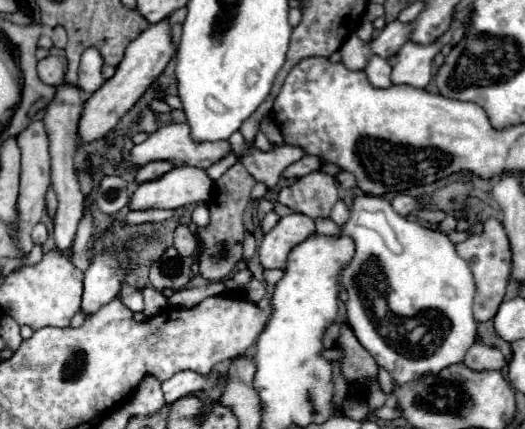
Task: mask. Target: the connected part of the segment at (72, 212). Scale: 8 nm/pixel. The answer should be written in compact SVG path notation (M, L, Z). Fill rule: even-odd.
M62 81L56 87L56 95L50 101L50 107L46 107L46 115L44 115L44 125L48 129L50 135L50 157L52 157L52 189L58 195L58 211L54 217L54 241L56 241L56 249L60 253L66 253L76 237L76 229L78 223L84 217L84 195L80 191L78 185L78 177L74 171L74 153L78 147L78 119L82 113L82 103L84 103L84 95L82 91L72 85Z

